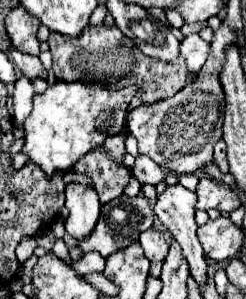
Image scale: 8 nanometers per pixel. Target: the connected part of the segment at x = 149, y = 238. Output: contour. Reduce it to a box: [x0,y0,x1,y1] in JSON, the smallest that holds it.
[140,228,168,278]

